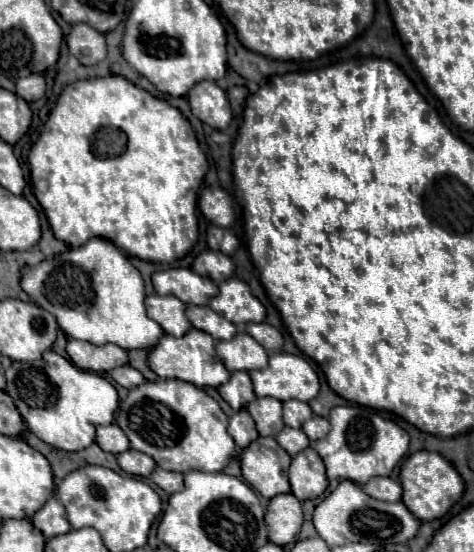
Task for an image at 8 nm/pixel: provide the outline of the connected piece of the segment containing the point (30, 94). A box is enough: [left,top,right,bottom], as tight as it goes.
[16,74,46,102]

